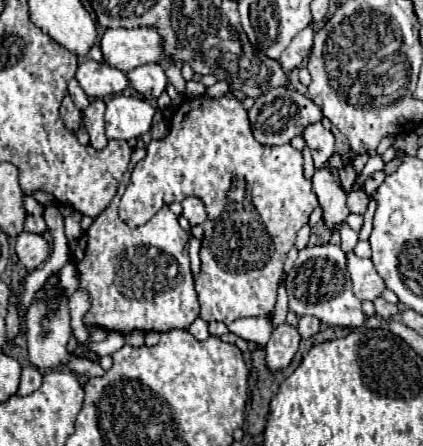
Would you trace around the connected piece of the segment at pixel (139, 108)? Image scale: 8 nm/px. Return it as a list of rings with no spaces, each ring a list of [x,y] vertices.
[[[113,96],[107,102],[105,124],[107,138],[131,140],[139,138],[151,128],[155,108],[137,96]]]

